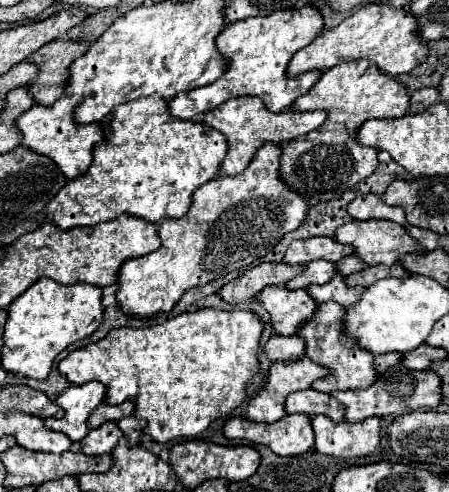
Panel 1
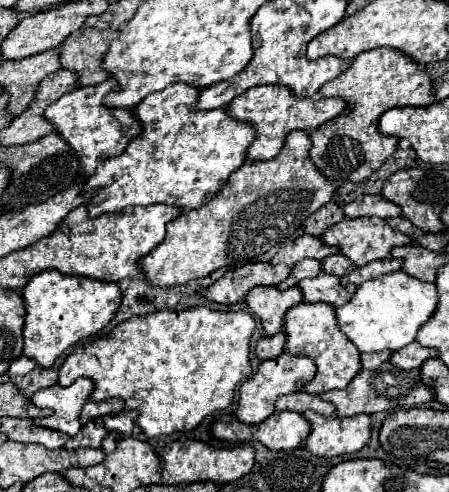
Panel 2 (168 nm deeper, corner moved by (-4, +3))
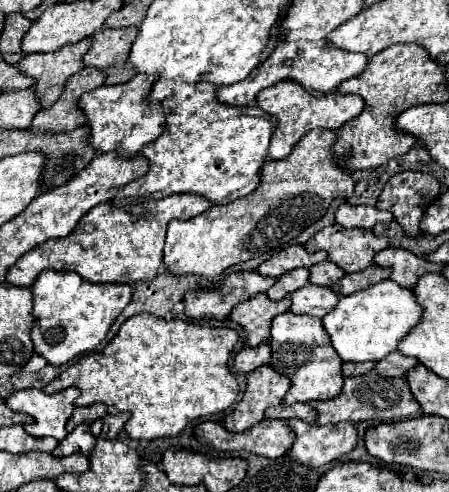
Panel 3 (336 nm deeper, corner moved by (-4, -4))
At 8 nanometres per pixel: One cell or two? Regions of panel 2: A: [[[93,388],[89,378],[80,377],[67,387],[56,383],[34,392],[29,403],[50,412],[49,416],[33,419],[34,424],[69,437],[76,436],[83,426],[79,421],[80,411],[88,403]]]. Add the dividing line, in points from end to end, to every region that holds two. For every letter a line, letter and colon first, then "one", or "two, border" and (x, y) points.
A: one

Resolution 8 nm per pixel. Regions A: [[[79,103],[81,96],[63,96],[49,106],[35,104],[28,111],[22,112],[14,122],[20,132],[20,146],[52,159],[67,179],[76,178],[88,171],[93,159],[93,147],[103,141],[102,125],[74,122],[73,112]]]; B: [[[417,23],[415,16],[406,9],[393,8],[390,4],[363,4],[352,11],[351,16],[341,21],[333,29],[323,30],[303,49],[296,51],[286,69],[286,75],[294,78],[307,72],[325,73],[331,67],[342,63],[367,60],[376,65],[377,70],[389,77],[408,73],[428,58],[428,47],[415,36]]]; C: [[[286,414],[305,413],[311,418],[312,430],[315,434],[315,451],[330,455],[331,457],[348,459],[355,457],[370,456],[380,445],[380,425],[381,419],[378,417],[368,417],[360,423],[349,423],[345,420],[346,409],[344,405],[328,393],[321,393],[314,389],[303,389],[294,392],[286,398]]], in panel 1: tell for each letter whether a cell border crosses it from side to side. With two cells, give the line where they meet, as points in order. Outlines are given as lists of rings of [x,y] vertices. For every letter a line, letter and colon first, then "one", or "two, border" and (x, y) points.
A: one
B: one
C: two, border (311, 418), (320, 413), (329, 416), (336, 422), (345, 420)

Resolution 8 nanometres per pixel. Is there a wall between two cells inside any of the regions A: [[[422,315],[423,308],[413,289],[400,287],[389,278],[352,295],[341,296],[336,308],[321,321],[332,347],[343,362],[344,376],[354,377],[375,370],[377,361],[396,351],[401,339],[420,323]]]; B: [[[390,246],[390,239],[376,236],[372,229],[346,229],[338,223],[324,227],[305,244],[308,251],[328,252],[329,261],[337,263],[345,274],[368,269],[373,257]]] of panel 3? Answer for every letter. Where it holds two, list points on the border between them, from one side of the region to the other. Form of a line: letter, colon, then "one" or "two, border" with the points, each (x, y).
A: two, border (343, 362), (368, 360), (376, 362)
B: one

